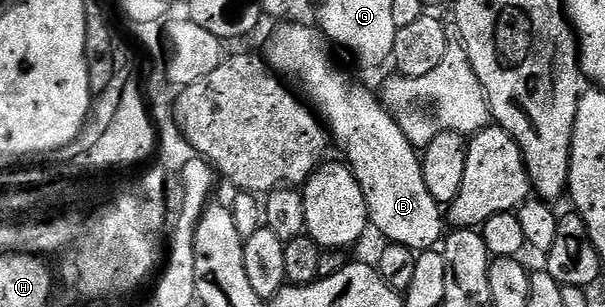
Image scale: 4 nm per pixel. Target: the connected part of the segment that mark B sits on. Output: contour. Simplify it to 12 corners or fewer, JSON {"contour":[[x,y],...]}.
{"contour":[[318,26],[261,48],[343,150],[369,223],[410,251],[444,238],[420,152]]}

